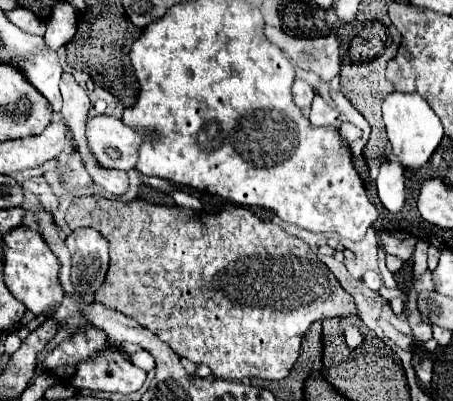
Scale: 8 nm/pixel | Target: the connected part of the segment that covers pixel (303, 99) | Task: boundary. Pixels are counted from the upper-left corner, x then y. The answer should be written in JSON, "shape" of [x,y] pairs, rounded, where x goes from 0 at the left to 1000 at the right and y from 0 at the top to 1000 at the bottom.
{"shape":[[[653,197],[649,202],[649,217],[645,217],[645,232],[649,232],[653,262],[667,277],[680,277],[680,267],[689,262],[689,247],[693,247],[693,222],[671,197]]]}

